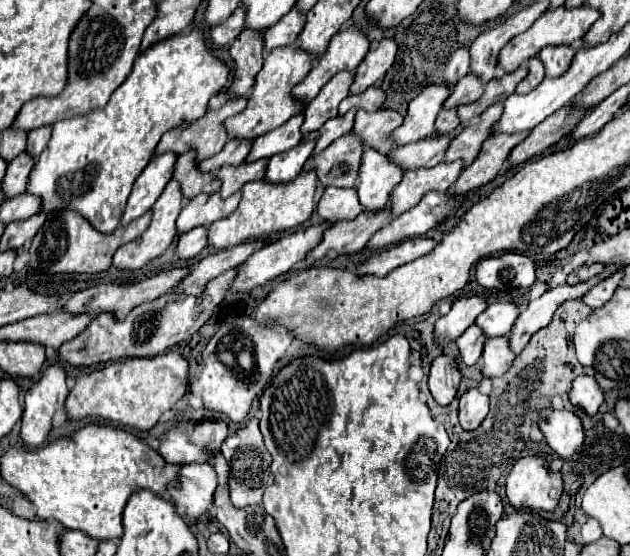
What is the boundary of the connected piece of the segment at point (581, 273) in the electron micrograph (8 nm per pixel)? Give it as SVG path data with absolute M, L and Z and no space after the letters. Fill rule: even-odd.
M596 263L596 265L592 265L592 267L578 267L578 269L574 269L570 275L568 275L568 285L578 285L578 283L584 283L584 281L590 281L592 277L596 277L596 275L600 275L604 271L604 265L600 265L600 263Z

